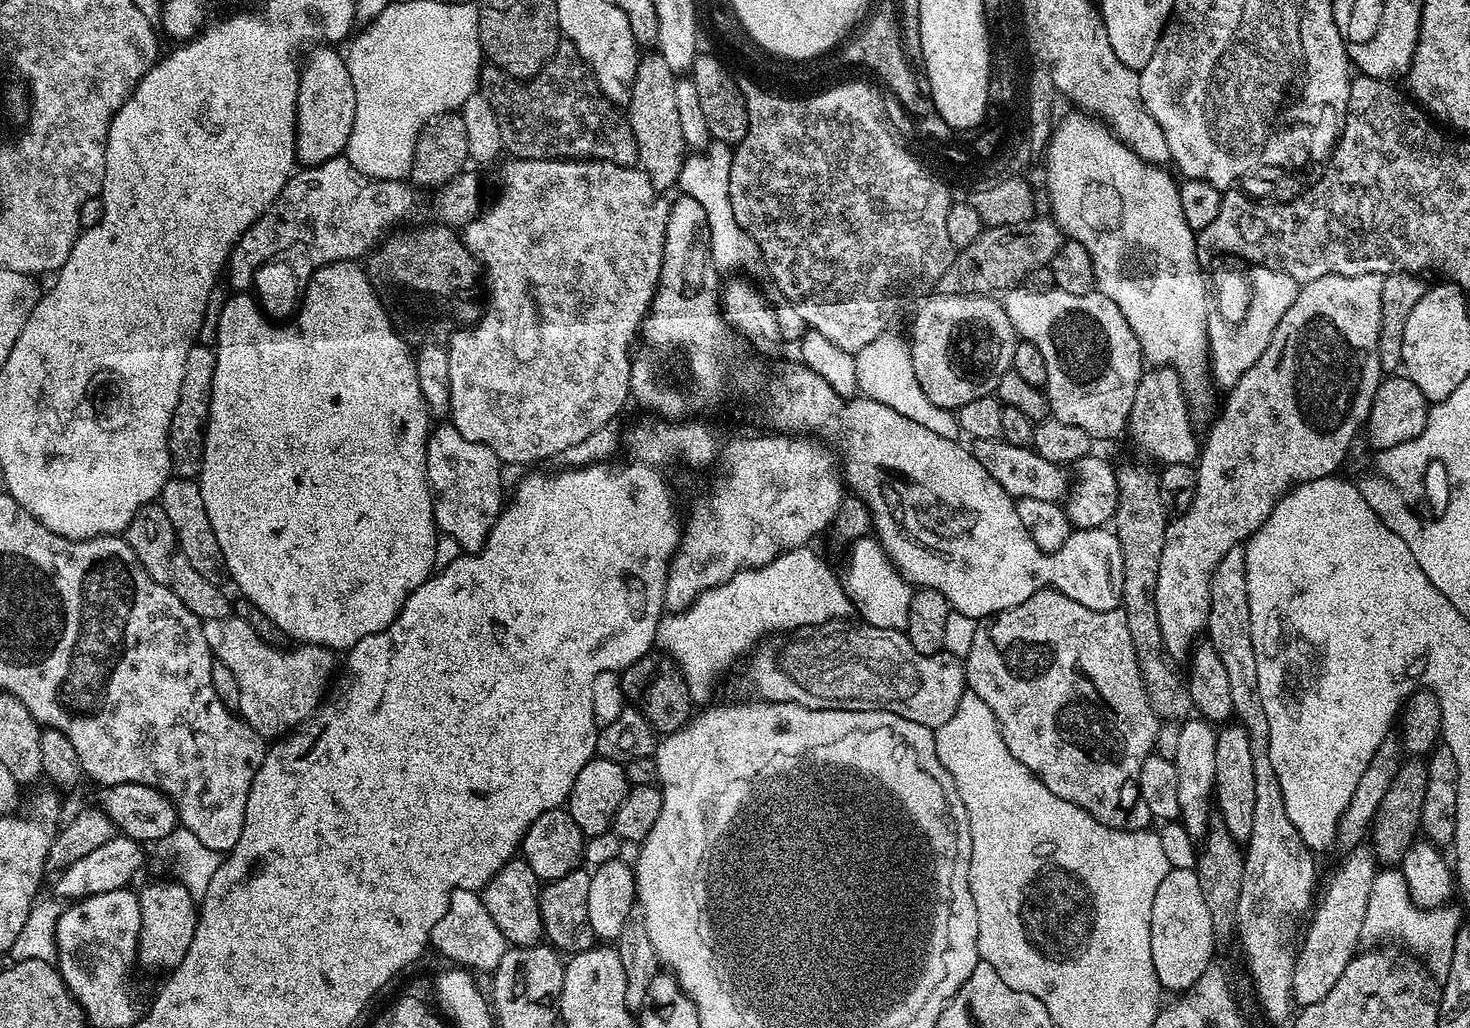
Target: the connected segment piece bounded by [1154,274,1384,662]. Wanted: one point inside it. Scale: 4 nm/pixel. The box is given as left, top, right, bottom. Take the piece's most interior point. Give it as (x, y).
(1293, 417)

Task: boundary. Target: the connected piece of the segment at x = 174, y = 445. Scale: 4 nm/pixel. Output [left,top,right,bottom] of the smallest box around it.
[168,343,216,478]

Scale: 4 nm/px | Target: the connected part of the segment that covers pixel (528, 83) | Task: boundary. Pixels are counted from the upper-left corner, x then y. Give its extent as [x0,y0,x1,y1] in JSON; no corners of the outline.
[478,43,640,168]

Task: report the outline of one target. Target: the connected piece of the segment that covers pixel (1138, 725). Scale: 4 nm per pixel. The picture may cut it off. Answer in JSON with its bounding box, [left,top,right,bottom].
[964,588,1162,832]

